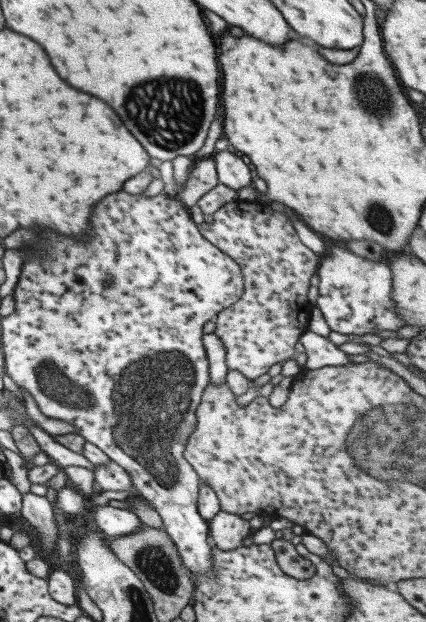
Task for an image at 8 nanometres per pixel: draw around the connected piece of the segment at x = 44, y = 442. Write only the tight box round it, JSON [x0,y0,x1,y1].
[28,426,94,472]

